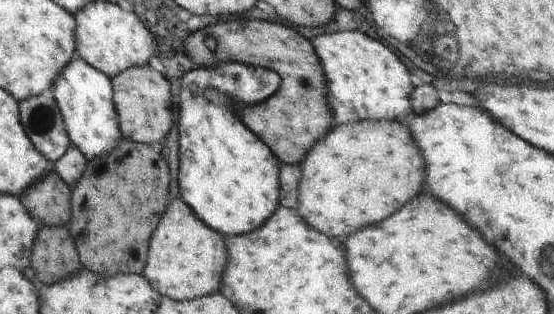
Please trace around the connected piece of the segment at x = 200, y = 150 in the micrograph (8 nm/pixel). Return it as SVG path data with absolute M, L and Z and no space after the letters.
M251 65L243 66L243 74L211 74L209 67L201 67L197 69L190 70L183 74L181 79L181 90L180 90L180 119L179 119L179 188L182 196L182 200L186 202L192 208L192 211L195 213L195 216L203 221L207 226L211 227L215 231L219 231L222 235L242 235L250 233L251 231L257 230L260 226L264 225L264 222L267 222L267 219L278 209L279 204L279 191L280 191L280 180L279 180L279 171L280 171L280 160L273 154L273 151L266 146L266 144L260 139L257 138L256 134L253 134L244 124L242 119L237 116L237 111L231 105L223 104L214 104L210 102L203 96L203 92L207 88L215 88L219 90L221 94L225 94L228 97L234 99L241 104L251 104L254 102L263 102L265 99L268 99L270 96L273 96L279 85L281 84L281 77L272 70L264 69L263 67L254 67Z

